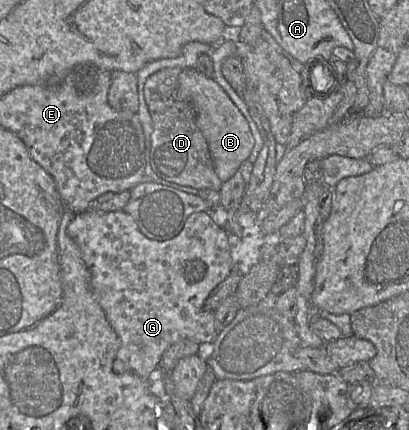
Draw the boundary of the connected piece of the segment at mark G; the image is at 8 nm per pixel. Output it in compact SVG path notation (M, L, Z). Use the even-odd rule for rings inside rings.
M87 210L74 214L67 226L67 233L80 248L83 259L91 274L91 289L118 337L119 349L113 363L115 372L132 372L142 379L149 379L158 371L158 364L161 361L162 355L170 345L184 339L194 341L197 344L214 341L217 335L214 312L204 310L203 304L212 290L229 275L232 269L232 258L230 255L228 234L214 221L211 211L193 212L188 216L184 225L167 225L161 227L157 223L153 223L149 224L149 227L140 227L133 217L125 210L109 212Z

